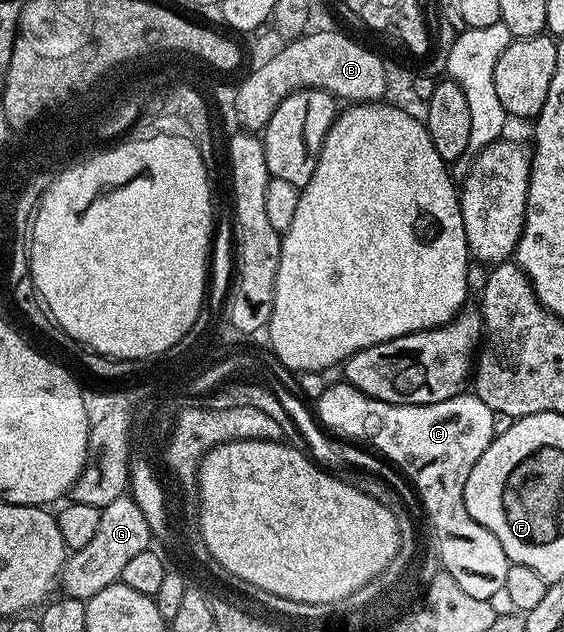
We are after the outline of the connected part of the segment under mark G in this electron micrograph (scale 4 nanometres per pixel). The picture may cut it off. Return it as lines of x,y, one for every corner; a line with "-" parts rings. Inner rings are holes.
126,495
109,501
107,507
101,510
99,528
95,530
91,543
76,550
66,560
59,578
60,588
70,597
82,599
93,597
99,591
103,591
103,587
114,584
120,578
125,564
135,555
139,555
139,551
150,548
150,545
151,534
147,521
133,498

